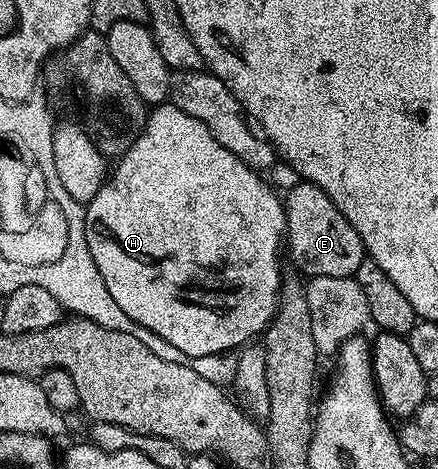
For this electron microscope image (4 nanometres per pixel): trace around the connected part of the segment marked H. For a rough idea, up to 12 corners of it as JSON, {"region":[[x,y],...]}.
{"region":[[170,101],[85,207],[188,360],[262,336],[283,199]]}

